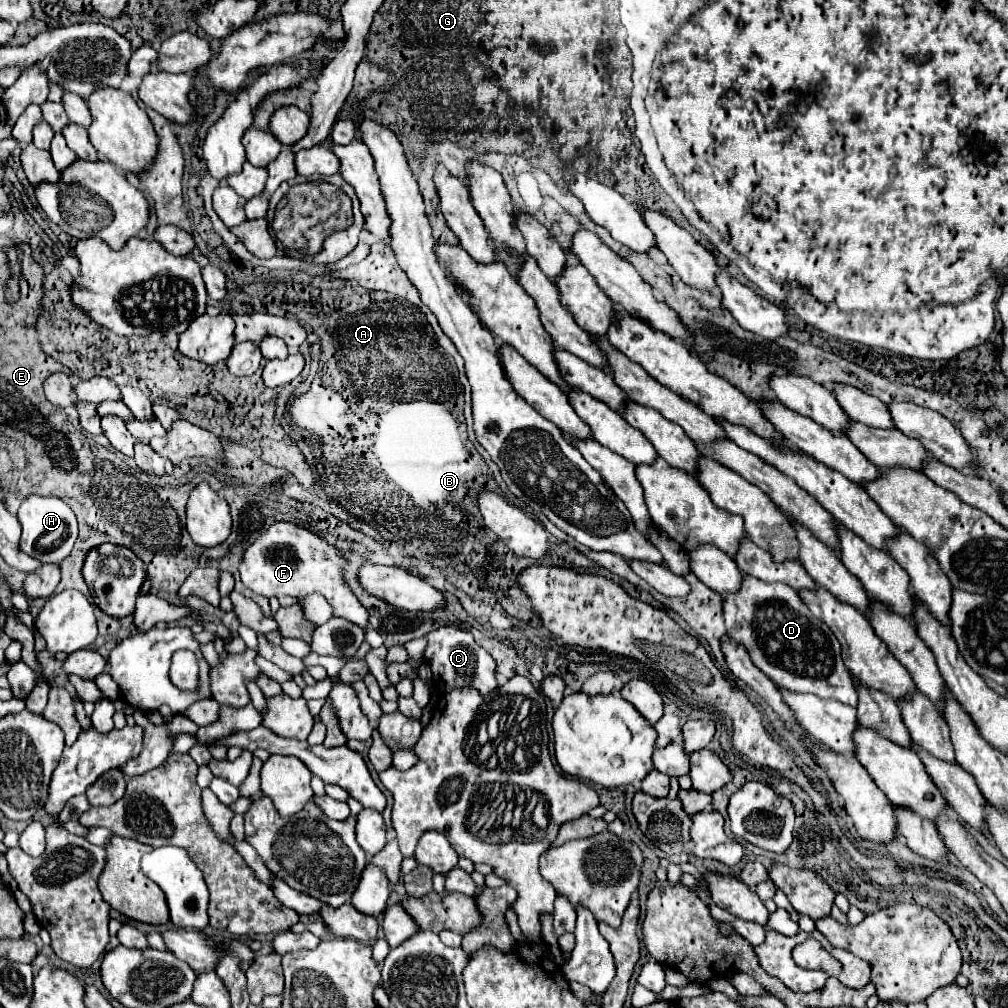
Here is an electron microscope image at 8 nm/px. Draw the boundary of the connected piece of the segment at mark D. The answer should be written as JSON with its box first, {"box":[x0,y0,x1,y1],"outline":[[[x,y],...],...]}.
{"box":[724,574,858,706],"outline":[[[744,574],[738,592],[724,594],[724,622],[728,636],[744,644],[756,668],[770,680],[792,692],[810,692],[818,698],[836,698],[842,704],[856,706],[858,694],[852,676],[840,660],[840,644],[832,630],[812,616],[794,588],[788,584],[764,584]]]}

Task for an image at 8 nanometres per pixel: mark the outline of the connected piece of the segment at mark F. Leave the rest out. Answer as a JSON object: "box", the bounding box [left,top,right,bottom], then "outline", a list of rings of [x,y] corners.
{"box":[238,520,368,630],"outline":[[[278,520],[242,552],[238,566],[240,580],[246,588],[262,596],[294,596],[304,598],[304,592],[322,594],[332,606],[334,616],[342,616],[366,630],[368,610],[358,602],[352,590],[344,582],[346,558],[326,538],[310,532],[308,528]]]}

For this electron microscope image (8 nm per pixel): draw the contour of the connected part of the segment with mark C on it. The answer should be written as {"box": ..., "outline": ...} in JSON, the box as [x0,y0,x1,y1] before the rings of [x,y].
{"box":[424,626,498,694],"outline":[[[440,626],[436,630],[430,630],[426,634],[426,640],[428,640],[428,644],[424,650],[424,658],[432,668],[432,674],[434,674],[432,680],[434,680],[436,688],[442,690],[442,686],[446,686],[448,690],[454,690],[454,688],[462,688],[462,686],[472,686],[480,694],[488,694],[498,686],[496,678],[494,678],[494,672],[496,672],[494,658],[480,644],[476,644],[476,640],[470,632],[460,630],[456,626]]]}

